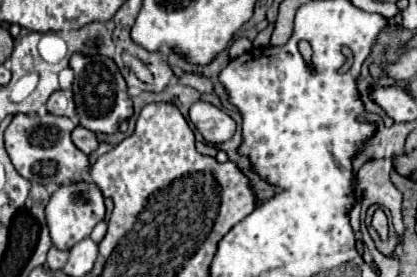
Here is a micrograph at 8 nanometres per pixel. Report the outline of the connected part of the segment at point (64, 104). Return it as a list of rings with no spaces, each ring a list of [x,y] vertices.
[[[59,90],[51,94],[47,100],[47,112],[57,114],[57,116],[67,116],[75,118],[75,104],[73,104],[73,94],[69,90]]]

